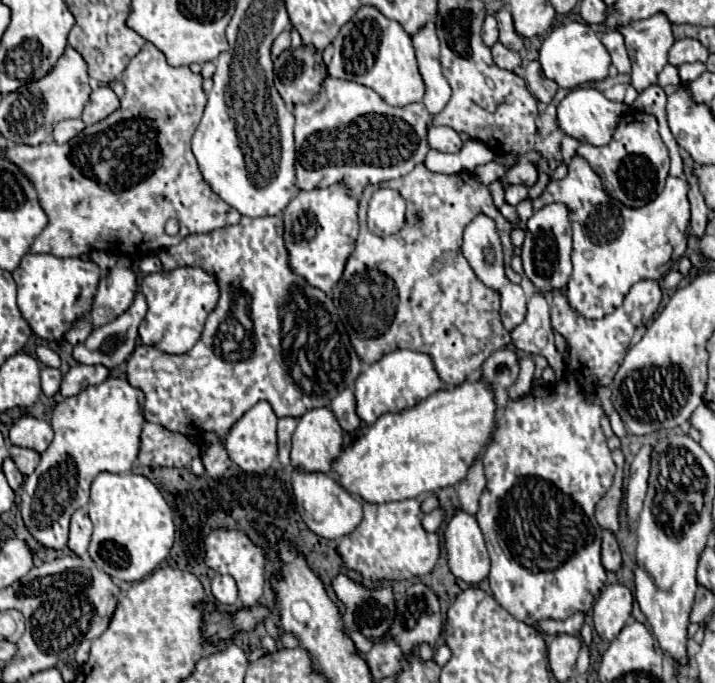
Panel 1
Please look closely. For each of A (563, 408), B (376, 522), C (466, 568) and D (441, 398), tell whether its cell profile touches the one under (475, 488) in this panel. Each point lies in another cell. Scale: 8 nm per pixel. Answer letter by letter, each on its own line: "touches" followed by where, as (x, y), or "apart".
A: touches (484, 488)
B: apart
C: touches (468, 513)
D: touches (467, 473)

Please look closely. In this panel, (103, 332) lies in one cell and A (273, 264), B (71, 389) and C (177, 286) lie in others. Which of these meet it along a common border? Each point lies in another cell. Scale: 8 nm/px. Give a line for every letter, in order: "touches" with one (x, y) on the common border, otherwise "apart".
A: touches (132, 352)
B: touches (95, 365)
C: touches (145, 315)

